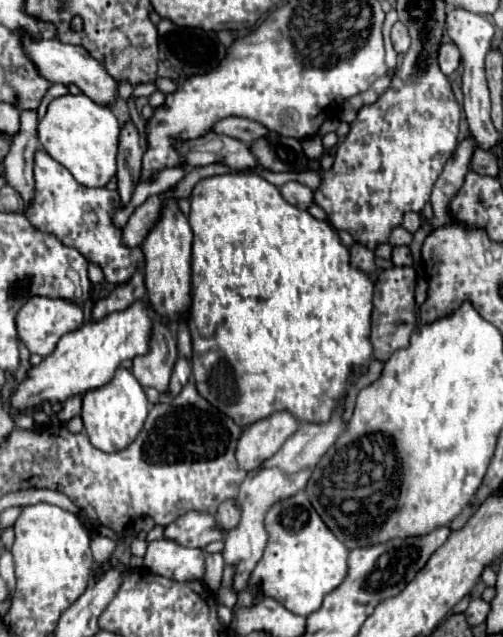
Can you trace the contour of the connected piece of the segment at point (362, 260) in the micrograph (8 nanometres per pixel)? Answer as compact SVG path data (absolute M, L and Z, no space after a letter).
M355 243L351 247L351 265L355 269L361 269L363 273L373 273L375 271L375 255L367 247Z

